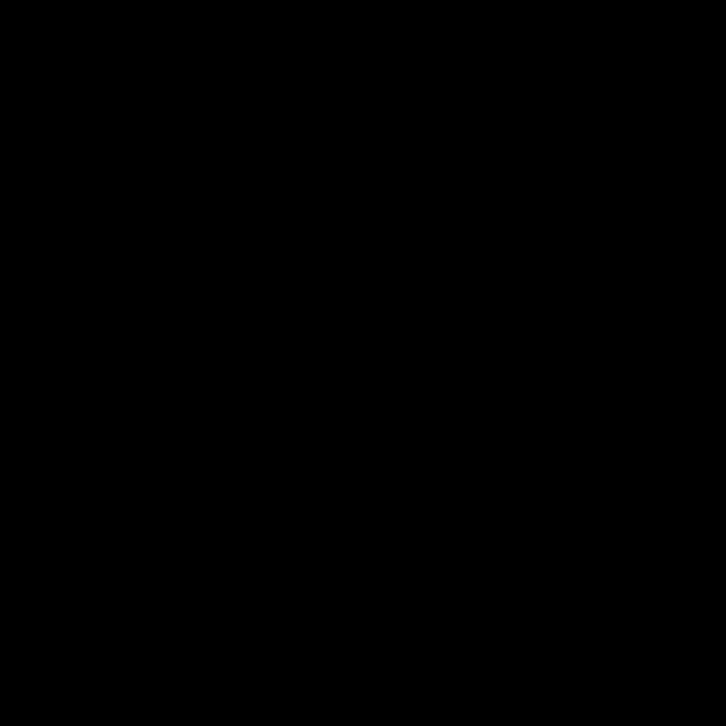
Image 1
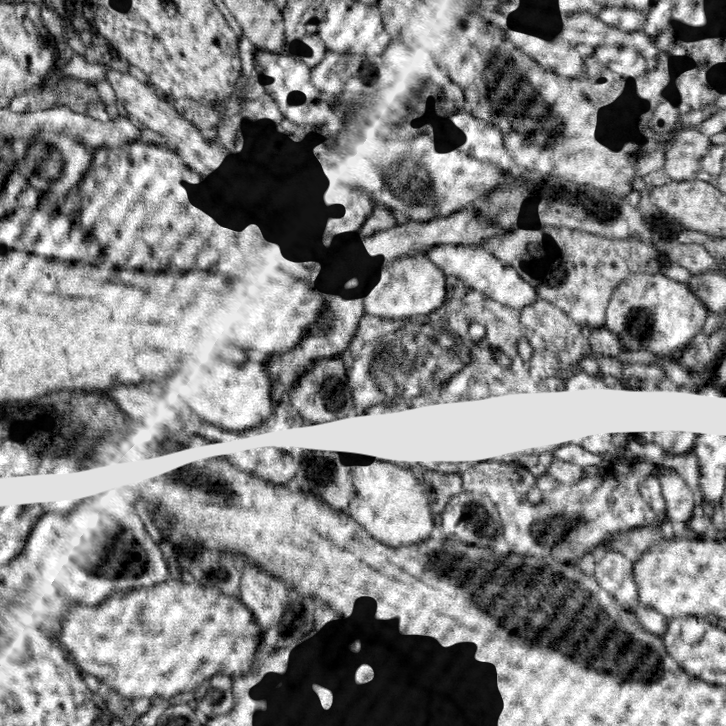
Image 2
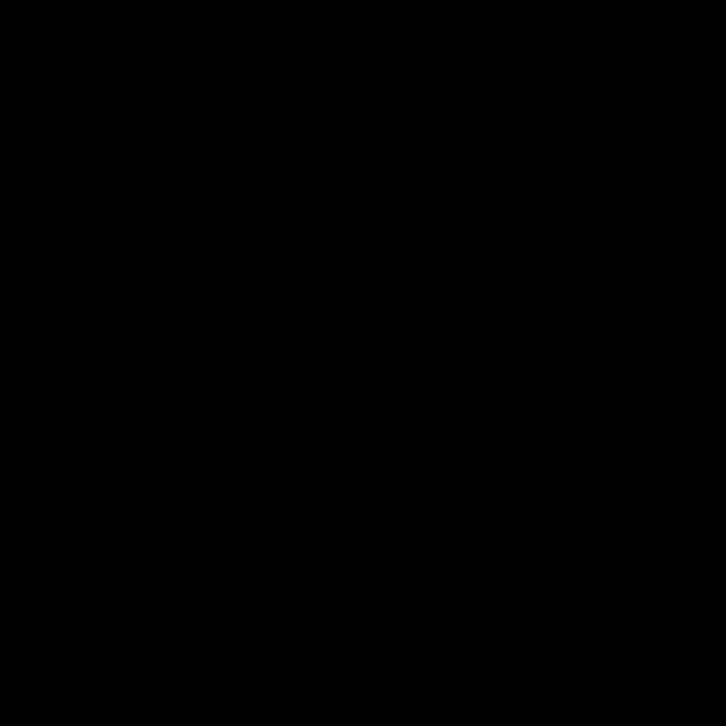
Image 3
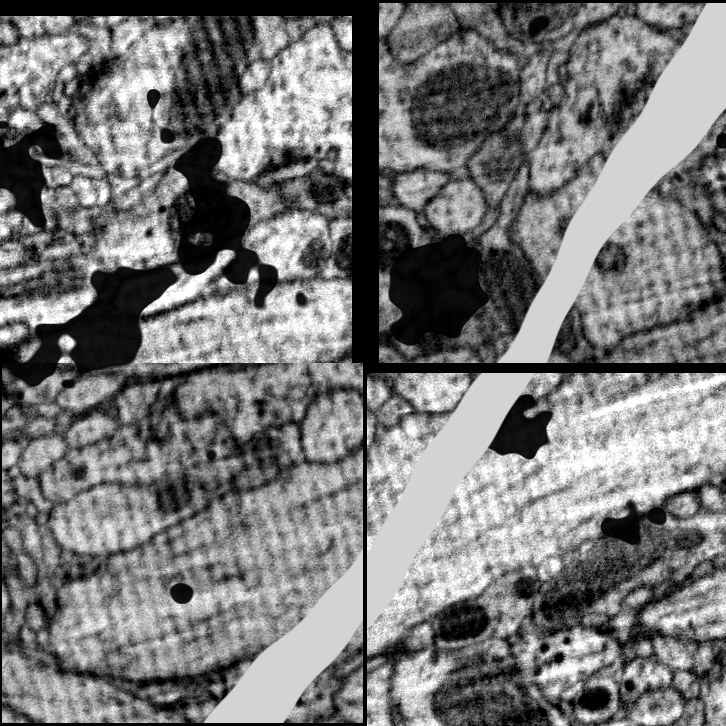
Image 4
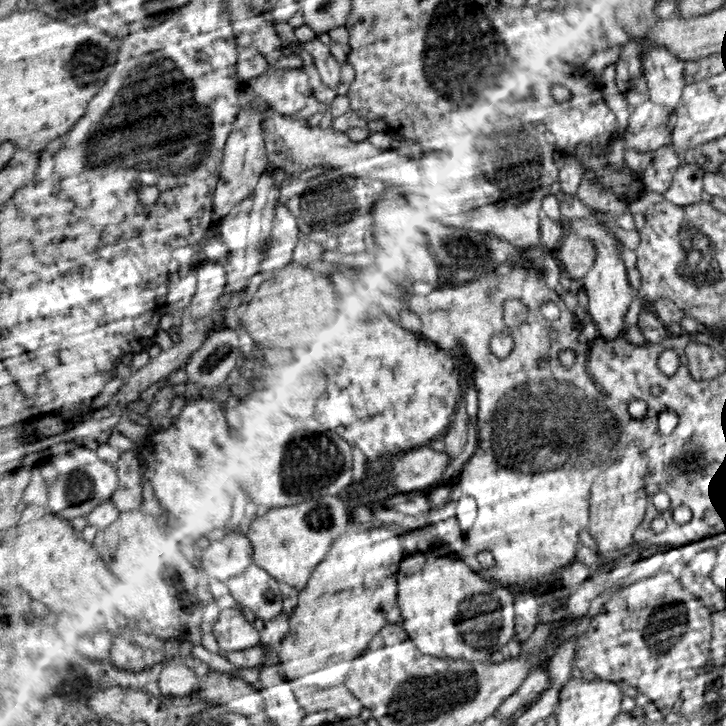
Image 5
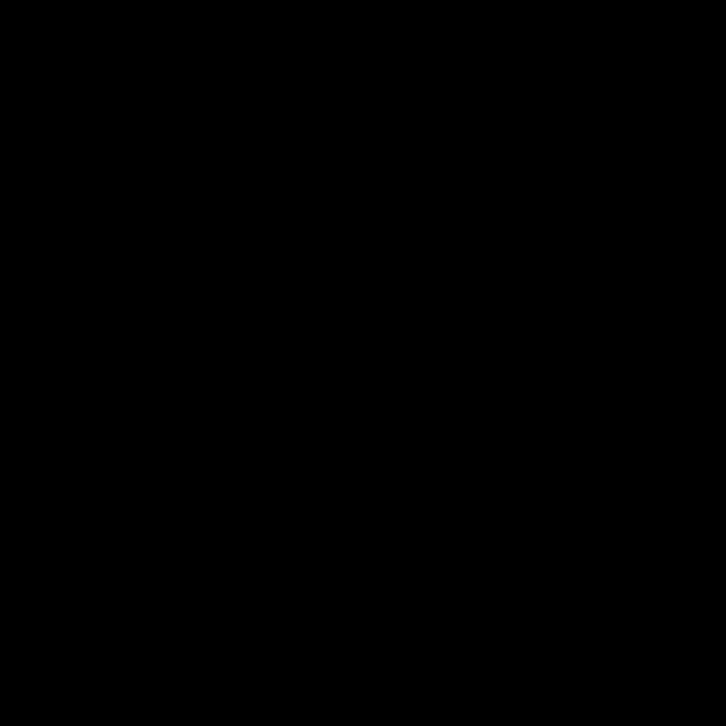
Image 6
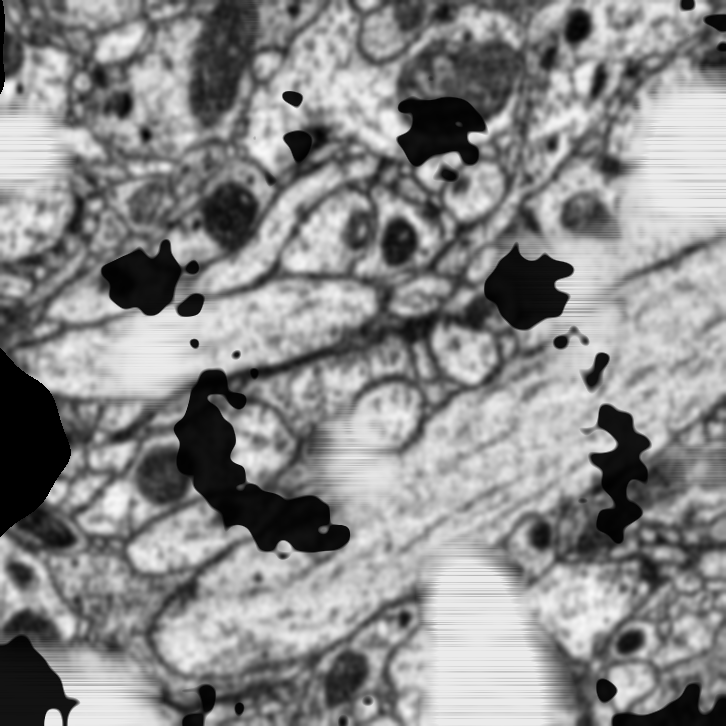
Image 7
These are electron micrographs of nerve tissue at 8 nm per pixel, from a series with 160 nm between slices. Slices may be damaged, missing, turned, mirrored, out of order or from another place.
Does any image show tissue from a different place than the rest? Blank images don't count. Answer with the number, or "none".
5

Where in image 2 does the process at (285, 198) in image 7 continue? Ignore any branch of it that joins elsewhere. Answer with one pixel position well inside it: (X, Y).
(648, 311)

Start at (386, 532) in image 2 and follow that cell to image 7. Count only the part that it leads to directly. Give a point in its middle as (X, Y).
(386, 417)

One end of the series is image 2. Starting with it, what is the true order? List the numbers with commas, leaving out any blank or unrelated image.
2, 4, 7

